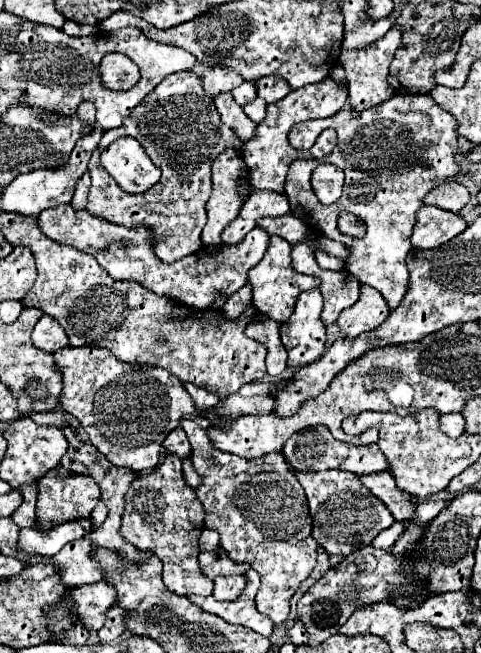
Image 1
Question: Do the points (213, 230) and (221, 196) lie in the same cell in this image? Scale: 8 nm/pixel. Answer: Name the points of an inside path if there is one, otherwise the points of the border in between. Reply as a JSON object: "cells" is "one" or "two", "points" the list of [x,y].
{"cells":"one","points":[[218,213]]}

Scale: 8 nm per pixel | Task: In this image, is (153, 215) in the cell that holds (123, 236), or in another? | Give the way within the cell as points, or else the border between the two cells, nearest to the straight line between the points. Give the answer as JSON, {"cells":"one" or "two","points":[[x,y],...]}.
{"cells":"two","points":[[92,213],[126,227],[149,225],[154,230],[156,236],[156,255],[161,259]]}

